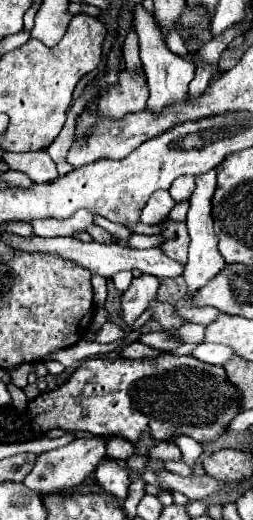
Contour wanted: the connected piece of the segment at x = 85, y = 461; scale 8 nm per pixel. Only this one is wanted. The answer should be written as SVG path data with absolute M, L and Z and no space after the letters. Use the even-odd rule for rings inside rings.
M84 437L84 439L72 441L66 447L42 453L36 459L34 469L26 475L23 483L28 489L32 489L40 495L54 493L54 491L64 491L64 489L70 489L74 485L80 485L90 473L94 473L96 465L106 457L106 443L108 443L108 437Z

